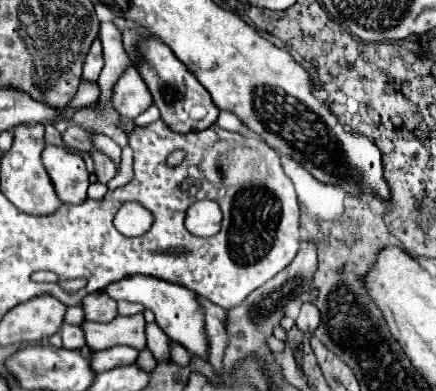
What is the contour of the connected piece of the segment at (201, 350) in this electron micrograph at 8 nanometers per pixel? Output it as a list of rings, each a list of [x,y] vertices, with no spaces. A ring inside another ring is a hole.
[[[129,275],[115,283],[109,283],[105,293],[115,301],[121,301],[119,297],[139,297],[139,299],[127,299],[127,301],[141,303],[147,309],[151,309],[155,313],[157,325],[165,331],[165,335],[171,341],[181,343],[193,355],[207,357],[207,335],[205,335],[203,307],[197,303],[197,295],[191,289],[185,289],[183,285],[175,285],[175,283],[163,281],[157,277],[149,277],[149,275]]]

